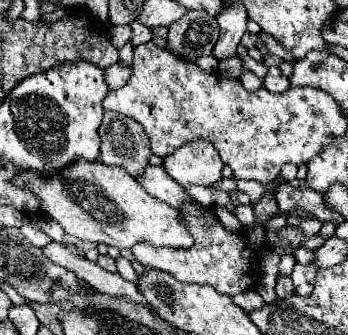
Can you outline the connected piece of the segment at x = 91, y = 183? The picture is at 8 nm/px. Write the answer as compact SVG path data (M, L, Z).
M77 160L55 176L41 178L33 172L23 172L23 176L17 180L21 180L21 184L29 184L35 190L47 216L57 220L67 234L83 242L103 242L119 250L131 250L139 242L151 244L155 248L191 248L195 244L193 236L183 224L183 218L179 216L179 210L143 192L143 186L119 166Z

